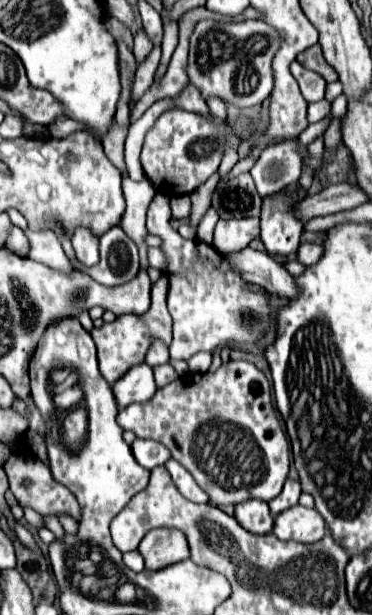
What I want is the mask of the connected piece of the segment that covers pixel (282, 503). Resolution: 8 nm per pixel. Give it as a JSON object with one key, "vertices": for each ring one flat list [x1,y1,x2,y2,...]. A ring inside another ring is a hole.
{"vertices":[[288,479,288,481,284,483,282,493,280,493,278,497,274,497,272,501,268,501,272,515,278,515,280,511,298,505,298,497,300,497,300,493,302,493,302,491,300,491,300,483,294,481,294,479]]}

